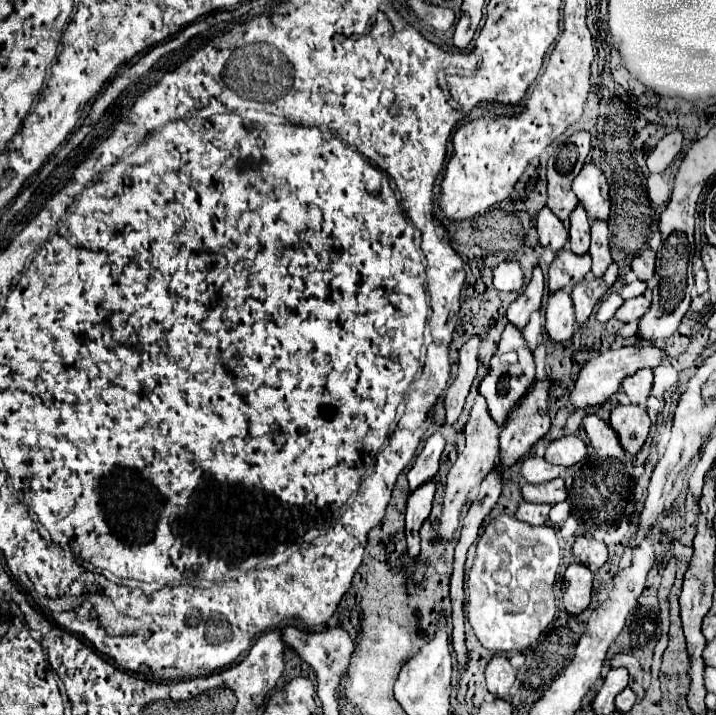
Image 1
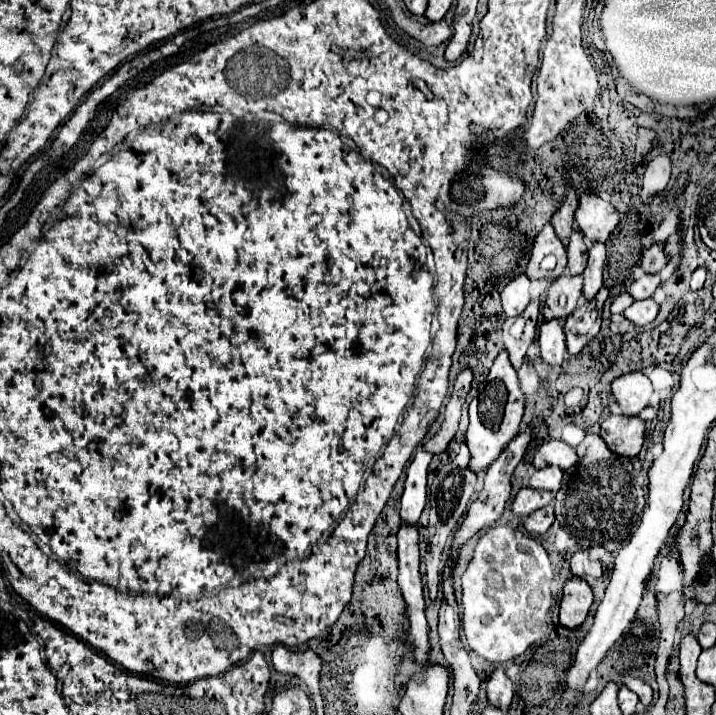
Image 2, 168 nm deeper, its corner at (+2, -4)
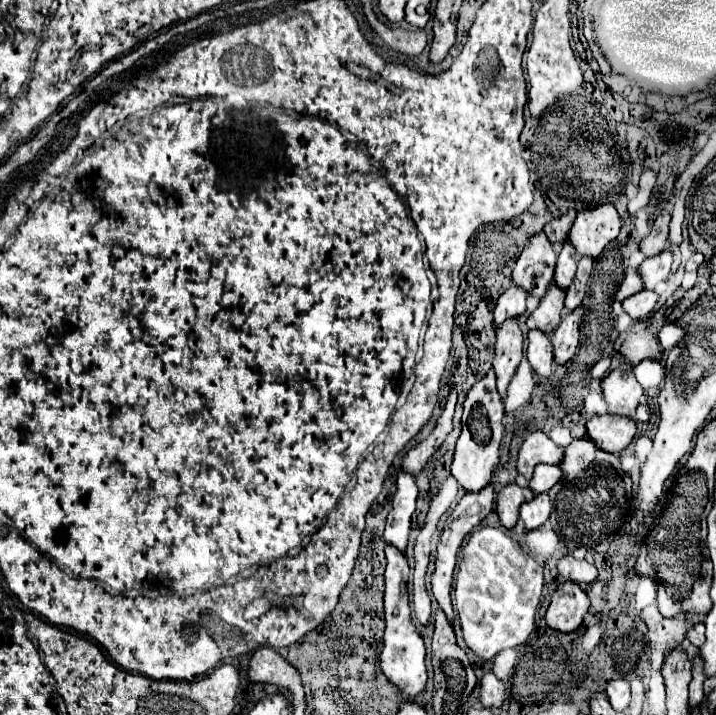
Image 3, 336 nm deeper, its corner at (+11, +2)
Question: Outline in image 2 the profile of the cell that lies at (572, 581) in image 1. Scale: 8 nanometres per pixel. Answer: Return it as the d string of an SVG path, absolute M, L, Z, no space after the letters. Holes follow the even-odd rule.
M571 577L565 587L563 587L563 597L561 597L561 609L559 609L559 619L561 625L567 629L579 627L593 603L593 593L587 581Z

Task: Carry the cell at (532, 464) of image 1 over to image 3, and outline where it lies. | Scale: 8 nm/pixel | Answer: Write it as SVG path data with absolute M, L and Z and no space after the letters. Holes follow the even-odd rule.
M536 465L534 475L532 475L532 479L530 479L530 489L532 489L534 493L550 491L560 479L562 479L562 469L560 469L560 465Z

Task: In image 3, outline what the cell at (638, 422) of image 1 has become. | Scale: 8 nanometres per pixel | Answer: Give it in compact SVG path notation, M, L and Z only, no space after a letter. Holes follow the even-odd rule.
M596 415L586 423L586 433L606 453L620 453L636 435L636 423L628 417Z

